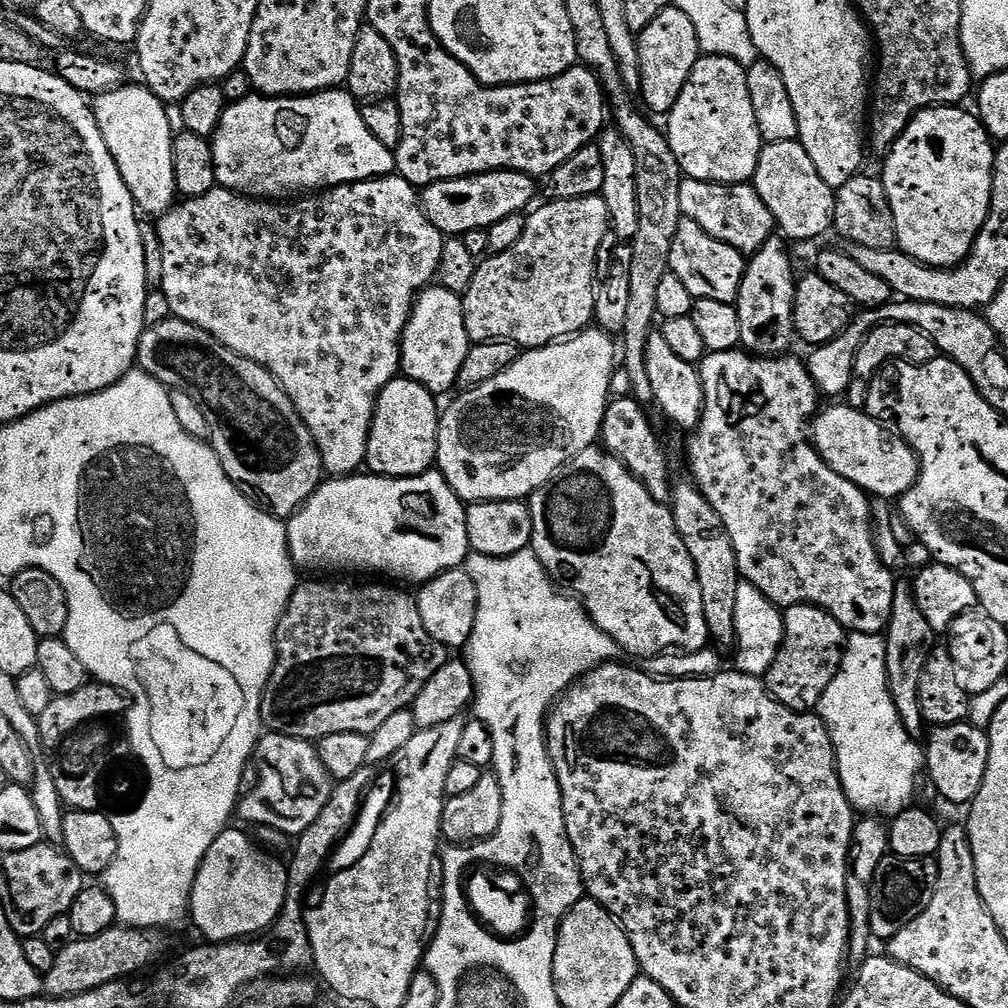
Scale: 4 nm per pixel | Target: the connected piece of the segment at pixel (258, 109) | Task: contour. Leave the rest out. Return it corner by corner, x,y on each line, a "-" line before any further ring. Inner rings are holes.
329,90
302,96
247,96
242,98
242,102
225,107
211,141
217,185
253,198
292,198
297,194
312,194
317,190
334,188
338,184
375,180
396,172
393,149
382,146
382,142
378,142
378,138
366,130
361,105
347,90

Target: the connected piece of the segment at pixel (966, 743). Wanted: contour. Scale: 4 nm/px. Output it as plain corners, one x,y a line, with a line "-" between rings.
965,722
936,726
931,729
931,732
932,737
929,738
928,744
926,743
926,776
932,779
932,784
940,791
942,799
949,800
952,804
971,805
972,799
976,797
982,782
986,778
986,766
990,754
987,731
976,728
972,723

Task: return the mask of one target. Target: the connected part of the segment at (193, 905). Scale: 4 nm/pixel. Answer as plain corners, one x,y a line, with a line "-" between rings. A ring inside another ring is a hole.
235,826
229,827
213,842
210,850
206,850
196,872
190,901
190,920
196,923
197,930
204,935
201,937
213,944
259,937
271,929
284,909
284,899
288,893
288,869
283,863
279,864
272,857
275,855
261,847
249,833
248,836

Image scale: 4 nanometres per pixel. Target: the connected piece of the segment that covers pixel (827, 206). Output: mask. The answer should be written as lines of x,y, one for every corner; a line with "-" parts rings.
799,139
764,144
761,147
754,187
762,202
766,202
770,214
774,214
777,229
789,241
816,240
833,231
835,191
822,182
822,174
818,174
814,162
810,162
810,154
806,154

